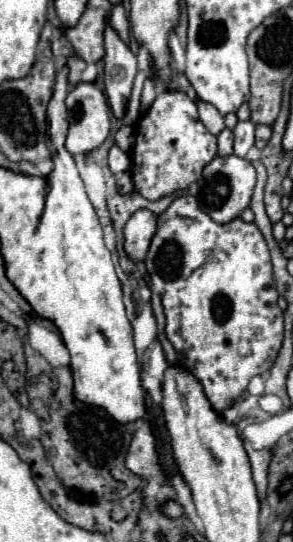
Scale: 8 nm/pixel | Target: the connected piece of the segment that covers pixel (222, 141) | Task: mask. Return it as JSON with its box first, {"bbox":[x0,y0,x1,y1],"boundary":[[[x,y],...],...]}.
{"bbox":[217,130,233,156],"boundary":[[[223,130],[219,136],[217,136],[217,140],[219,140],[219,154],[221,156],[231,156],[233,154],[233,132],[231,130]]]}

